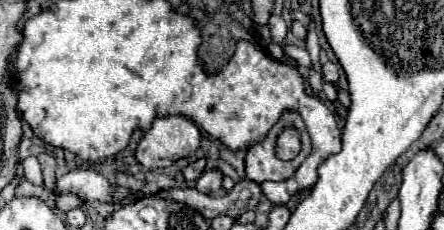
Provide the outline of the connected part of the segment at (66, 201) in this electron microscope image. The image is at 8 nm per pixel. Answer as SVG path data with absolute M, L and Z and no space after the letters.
M67 192L67 194L55 194L55 206L61 212L69 212L69 210L77 208L79 204L81 204L81 200L75 194L71 194L71 192Z

